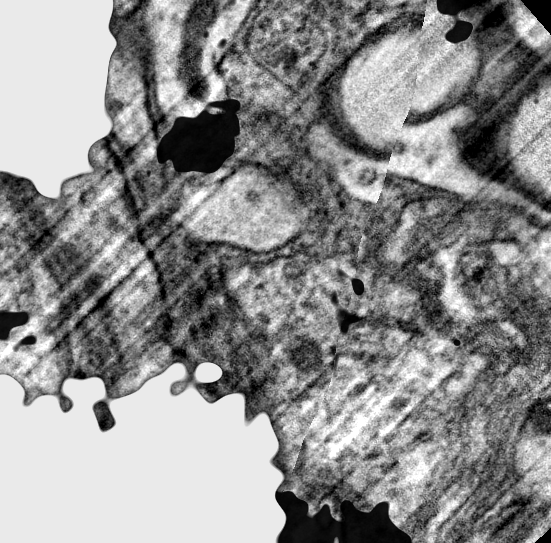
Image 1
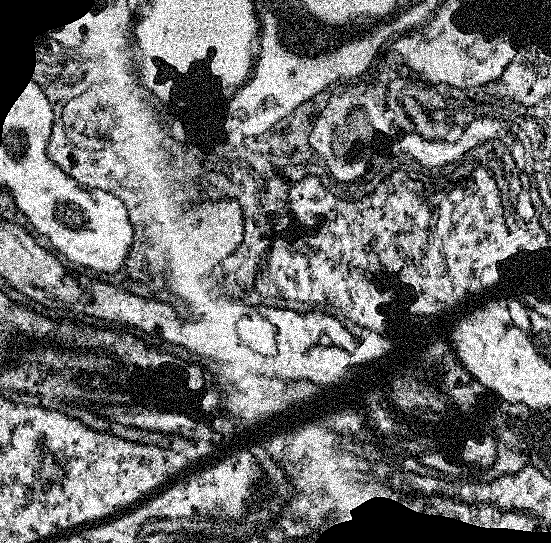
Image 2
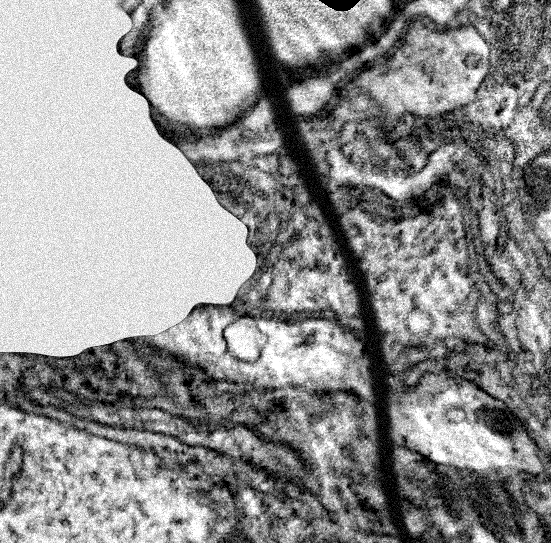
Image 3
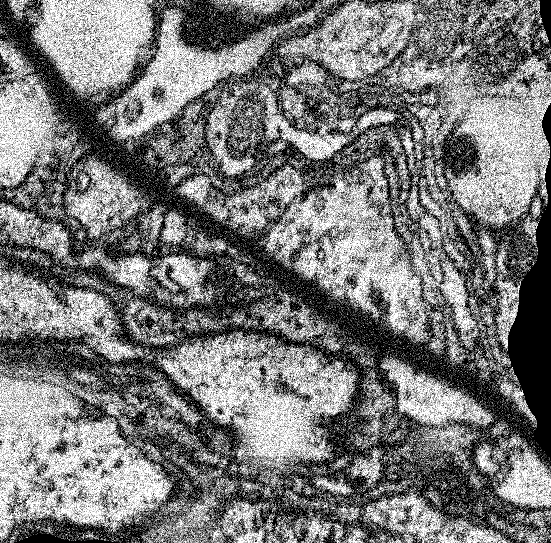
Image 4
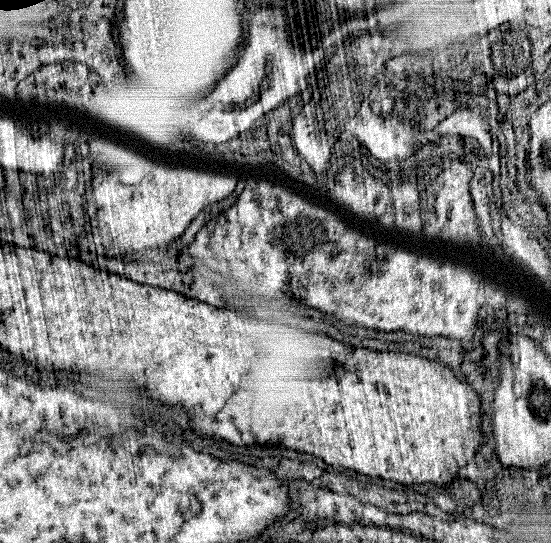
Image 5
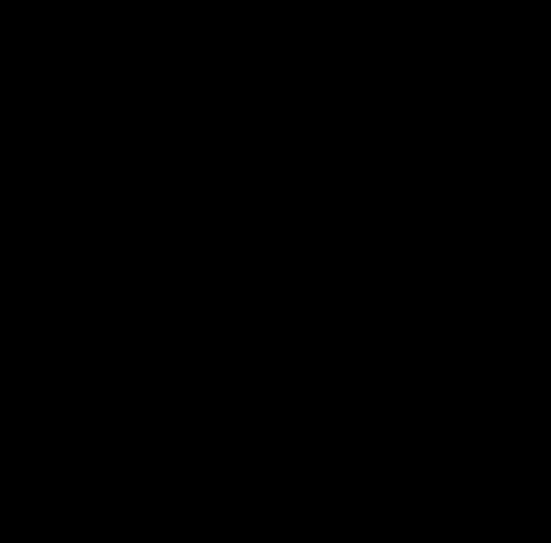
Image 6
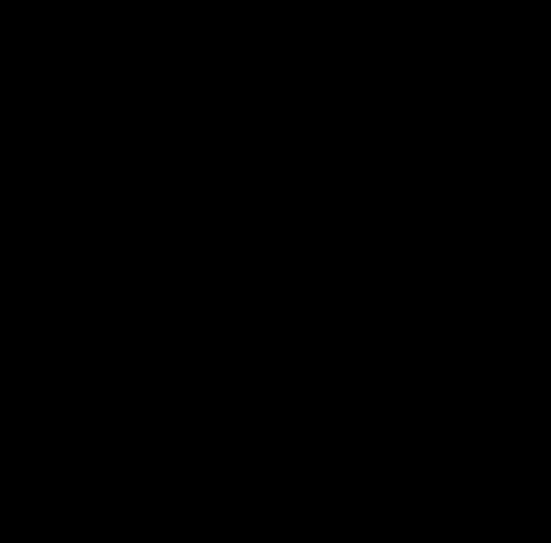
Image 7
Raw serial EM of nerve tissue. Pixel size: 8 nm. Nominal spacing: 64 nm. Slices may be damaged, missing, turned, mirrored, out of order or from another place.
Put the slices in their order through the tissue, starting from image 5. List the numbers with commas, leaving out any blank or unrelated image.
5, 1, 4, 2, 3

